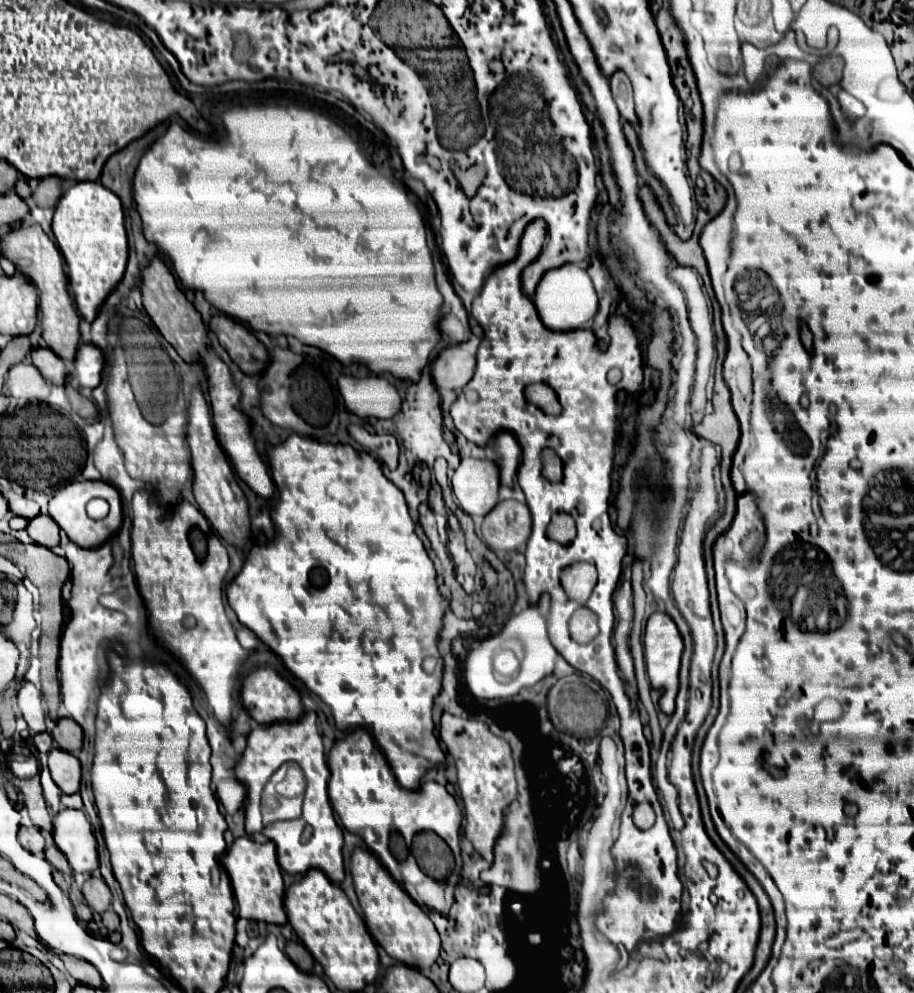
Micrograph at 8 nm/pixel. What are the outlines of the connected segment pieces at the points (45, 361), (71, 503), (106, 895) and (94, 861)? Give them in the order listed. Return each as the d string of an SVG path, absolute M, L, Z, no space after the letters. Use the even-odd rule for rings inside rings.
M43 347L33 349L31 361L47 381L51 381L55 385L65 384L65 377L68 373L65 361L59 359L51 349L43 349Z
M77 481L77 483L69 483L65 485L63 489L59 489L55 493L55 497L49 501L49 515L57 521L57 525L67 533L67 537L77 543L79 547L83 549L95 549L95 547L101 547L107 539L111 539L119 529L121 529L121 523L123 523L123 511L121 511L121 497L119 497L119 491L105 483L105 481ZM95 497L101 497L109 503L109 515L101 521L95 521L87 515L85 511L85 505L89 503L89 499L95 499Z
M89 877L85 881L83 897L85 897L85 903L89 905L89 909L93 909L95 913L103 913L111 905L111 891L101 877Z
M63 809L53 819L53 839L77 873L91 873L99 869L97 841L83 811Z

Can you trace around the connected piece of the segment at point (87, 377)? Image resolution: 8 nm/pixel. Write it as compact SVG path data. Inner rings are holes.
M81 345L73 363L81 387L95 389L101 383L103 365L105 365L105 357L97 345Z

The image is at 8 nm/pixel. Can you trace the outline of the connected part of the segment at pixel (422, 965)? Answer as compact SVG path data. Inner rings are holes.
M355 849L351 857L351 875L363 911L363 921L371 937L395 961L415 969L429 969L439 957L441 939L427 913L415 901L411 901L411 897L393 881L393 877L369 851Z

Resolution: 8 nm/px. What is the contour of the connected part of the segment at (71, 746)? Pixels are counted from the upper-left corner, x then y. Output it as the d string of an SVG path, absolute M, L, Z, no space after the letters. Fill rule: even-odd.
M59 719L55 723L55 729L51 731L51 737L59 745L59 749L67 753L75 753L83 747L83 729L71 719Z

